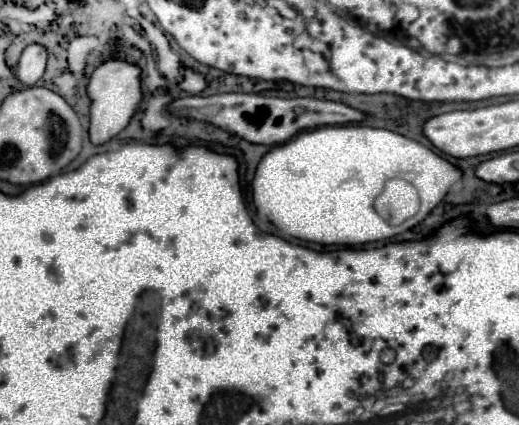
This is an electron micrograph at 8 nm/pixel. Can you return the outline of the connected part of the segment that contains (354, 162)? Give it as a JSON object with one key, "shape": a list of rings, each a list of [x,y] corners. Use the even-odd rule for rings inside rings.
{"shape":[[[321,126],[315,130],[307,130],[297,134],[285,144],[271,148],[259,162],[255,176],[253,176],[253,204],[259,216],[271,220],[279,230],[287,232],[293,238],[301,238],[307,242],[319,244],[337,244],[337,246],[357,246],[365,242],[377,242],[393,238],[415,224],[419,224],[447,194],[449,186],[461,178],[461,172],[449,164],[445,158],[435,154],[433,150],[425,148],[423,144],[405,138],[397,132],[385,128],[371,128],[371,126]],[[389,178],[403,178],[411,182],[419,196],[421,208],[419,212],[403,222],[399,228],[391,226],[385,218],[381,218],[375,208],[373,200],[381,194],[383,184]]]}

